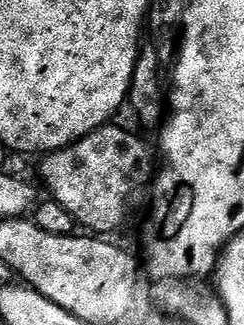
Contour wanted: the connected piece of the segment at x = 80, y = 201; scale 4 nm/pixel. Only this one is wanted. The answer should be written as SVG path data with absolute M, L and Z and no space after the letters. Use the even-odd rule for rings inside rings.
M109 122L69 148L47 153L41 159L39 183L48 187L47 195L62 205L81 229L92 234L116 232L128 216L128 203L136 187L153 179L152 152L154 156L153 145L151 148L134 133Z

